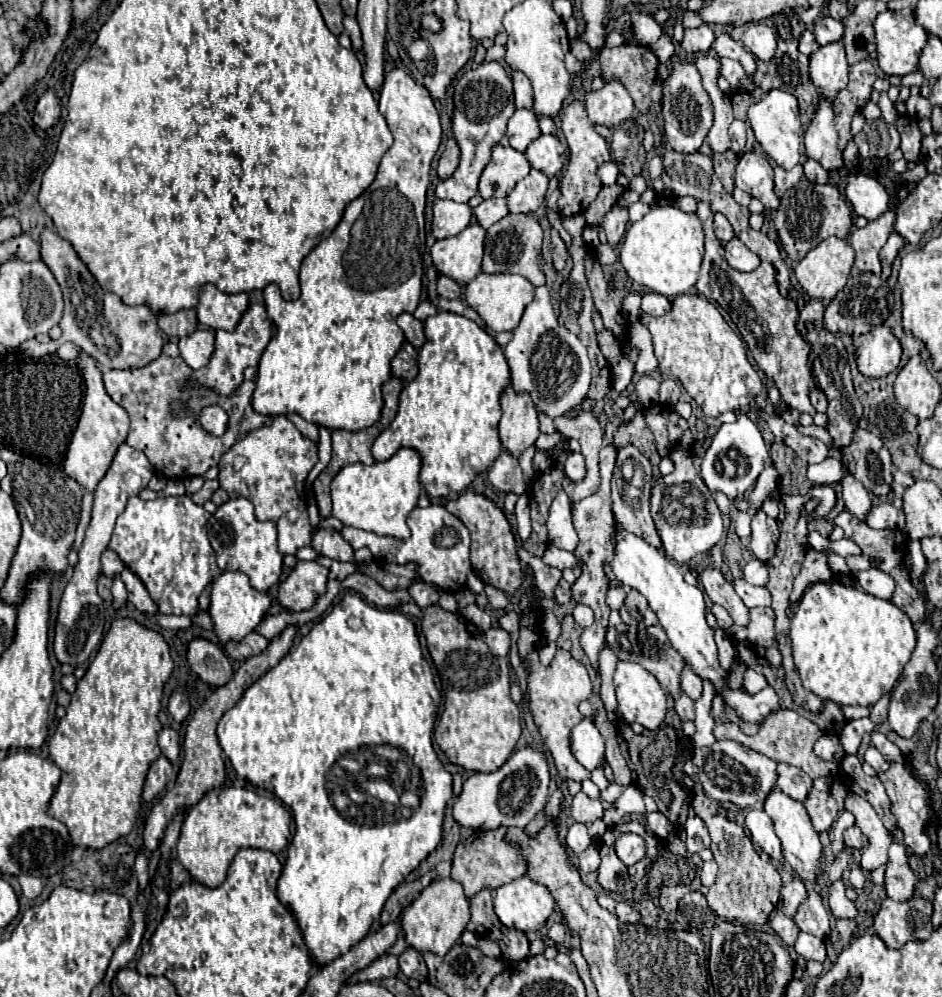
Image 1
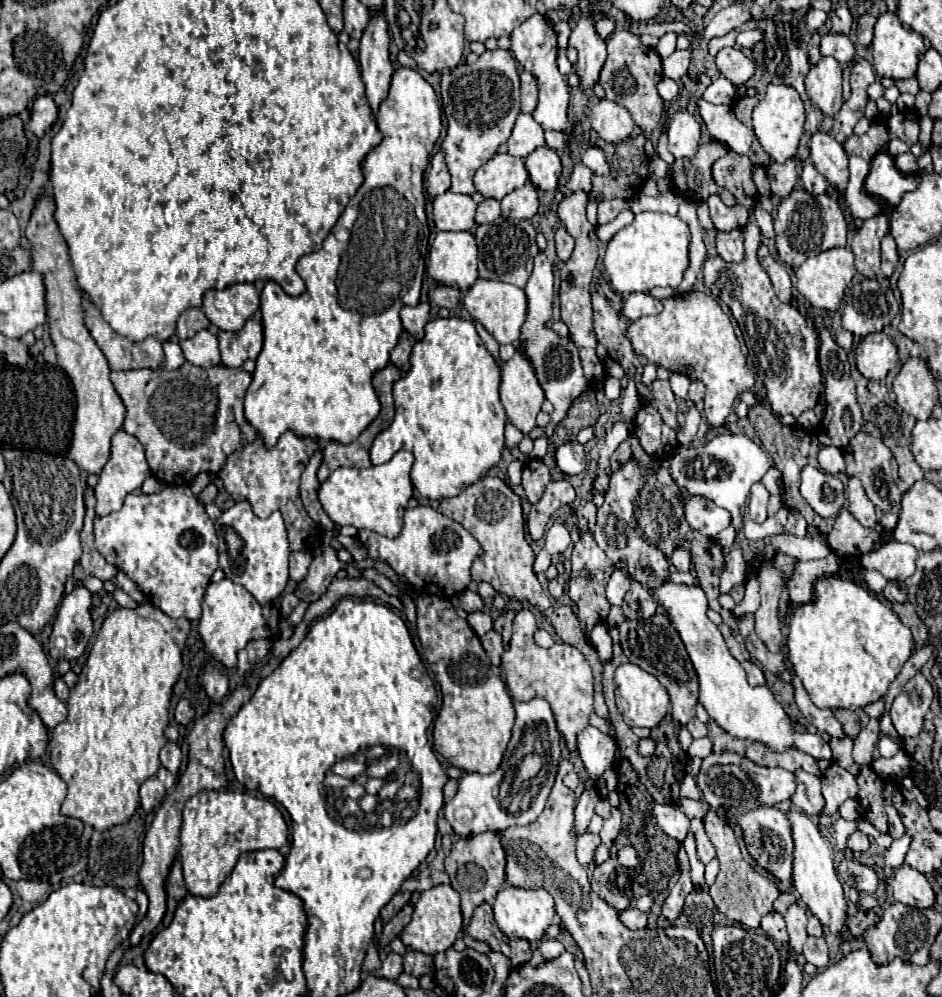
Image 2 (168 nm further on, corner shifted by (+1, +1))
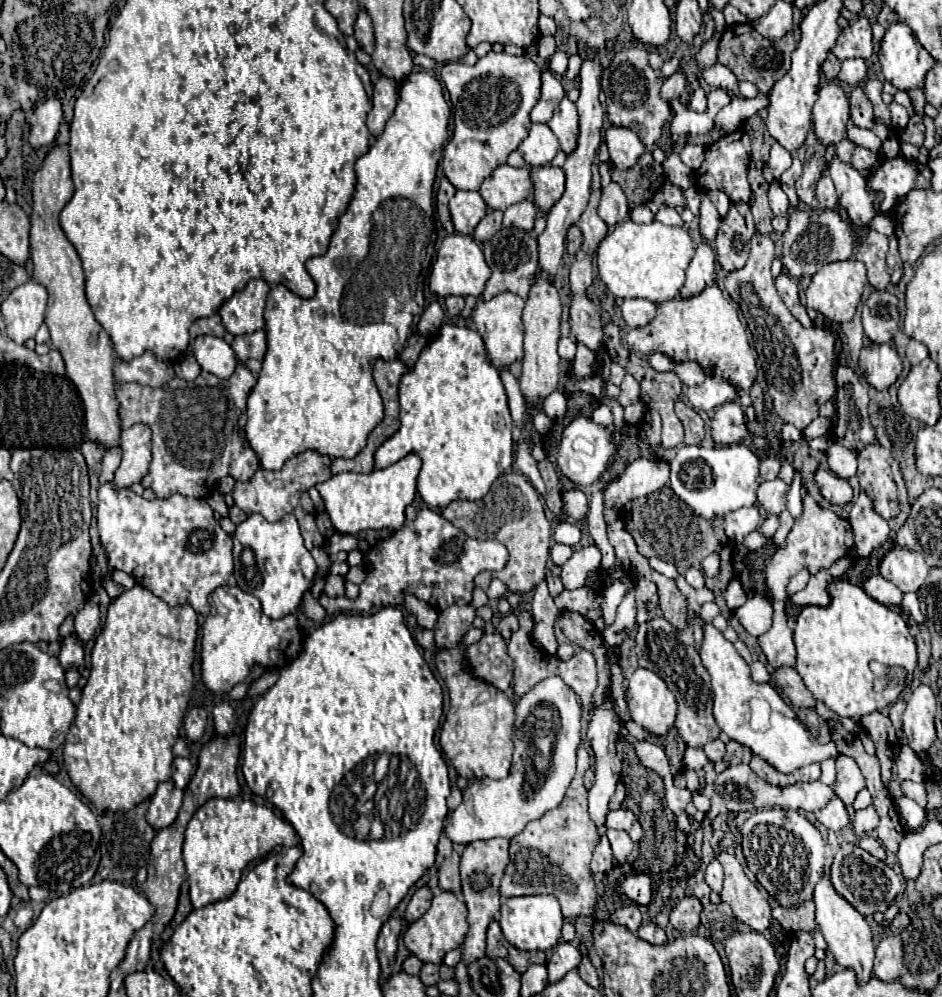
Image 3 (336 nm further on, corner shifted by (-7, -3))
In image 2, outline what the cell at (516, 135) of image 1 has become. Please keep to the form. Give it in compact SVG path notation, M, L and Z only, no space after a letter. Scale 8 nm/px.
M519 114L507 146L511 156L527 158L533 150L545 146L543 128L533 120L531 114Z

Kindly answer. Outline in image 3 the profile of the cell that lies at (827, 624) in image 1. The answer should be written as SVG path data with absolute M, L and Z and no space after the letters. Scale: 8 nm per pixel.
M835 580L829 584L829 596L829 606L805 606L797 618L795 670L801 674L815 700L821 700L837 716L859 720L865 714L883 710L899 698L905 684L911 682L913 670L917 668L917 648L913 636L909 634L907 622L897 612L891 612L891 608L867 596L863 588L847 580Z

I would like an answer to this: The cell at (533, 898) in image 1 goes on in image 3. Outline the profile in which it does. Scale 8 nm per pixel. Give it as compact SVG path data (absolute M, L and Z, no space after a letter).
M553 894L547 896L517 896L505 898L499 912L499 924L505 938L519 950L549 950L559 942L561 934L561 908Z

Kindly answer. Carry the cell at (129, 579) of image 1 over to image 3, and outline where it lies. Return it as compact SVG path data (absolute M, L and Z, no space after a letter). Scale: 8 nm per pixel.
M115 570L111 578L113 578L113 582L117 582L117 584L119 584L123 590L131 590L131 588L137 584L133 576L129 576L129 574L121 572L121 570Z

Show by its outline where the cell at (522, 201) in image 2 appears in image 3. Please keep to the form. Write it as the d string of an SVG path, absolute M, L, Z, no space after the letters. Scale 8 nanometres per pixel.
M521 200L505 210L503 226L515 226L521 230L533 230L533 222L537 216L537 206L531 200Z

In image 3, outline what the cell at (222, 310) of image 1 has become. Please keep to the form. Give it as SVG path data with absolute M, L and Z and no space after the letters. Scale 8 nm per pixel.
M253 280L243 290L235 292L219 310L223 326L229 334L249 334L261 330L265 300L269 294L269 284L265 280Z

